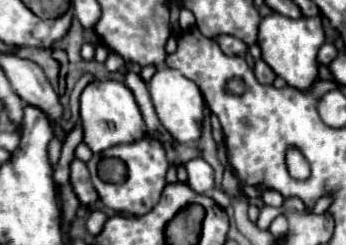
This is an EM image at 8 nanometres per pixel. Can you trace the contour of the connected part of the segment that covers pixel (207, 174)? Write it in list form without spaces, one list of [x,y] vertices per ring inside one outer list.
[[[191,159],[189,163],[185,163],[185,167],[189,173],[187,183],[195,193],[207,193],[213,189],[213,169],[205,159]]]

